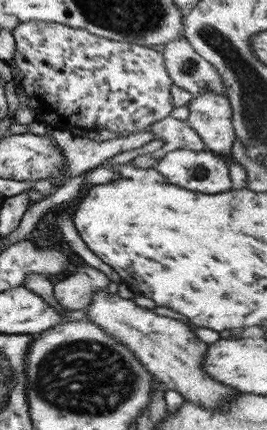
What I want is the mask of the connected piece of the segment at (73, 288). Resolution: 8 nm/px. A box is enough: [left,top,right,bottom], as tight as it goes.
[52,264,107,310]

